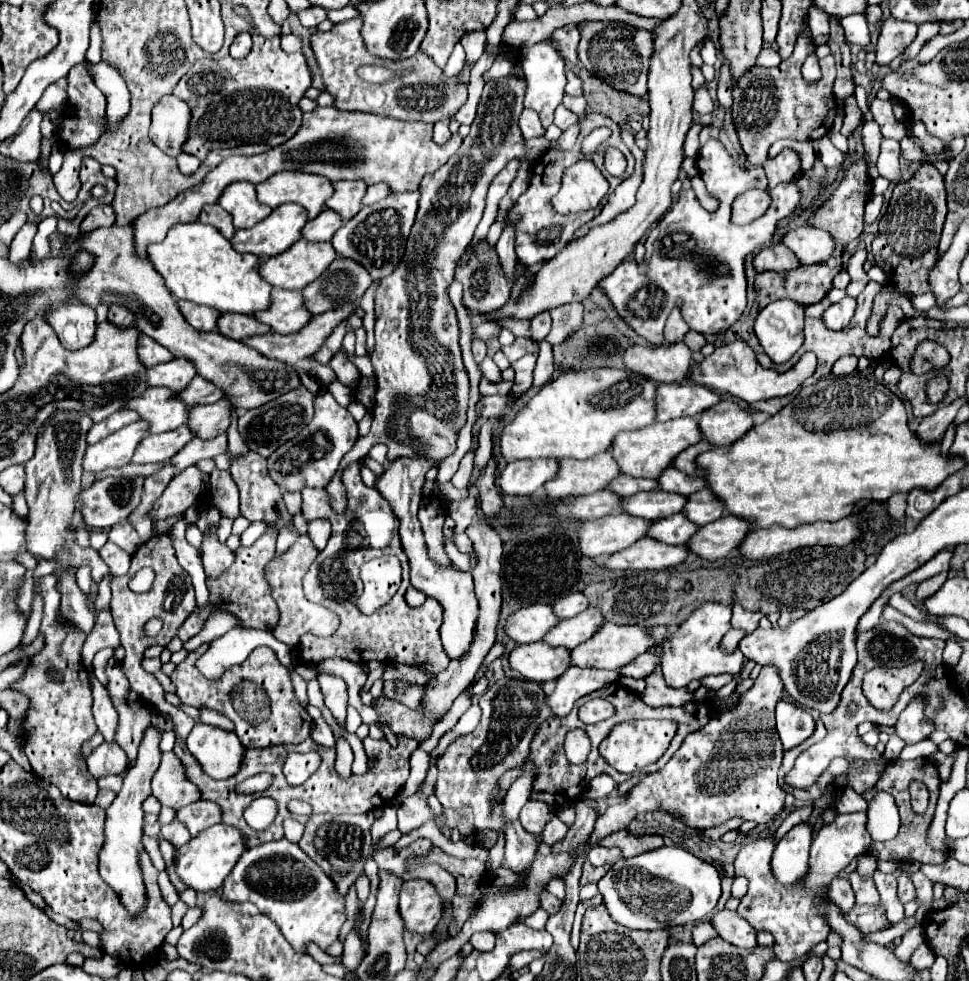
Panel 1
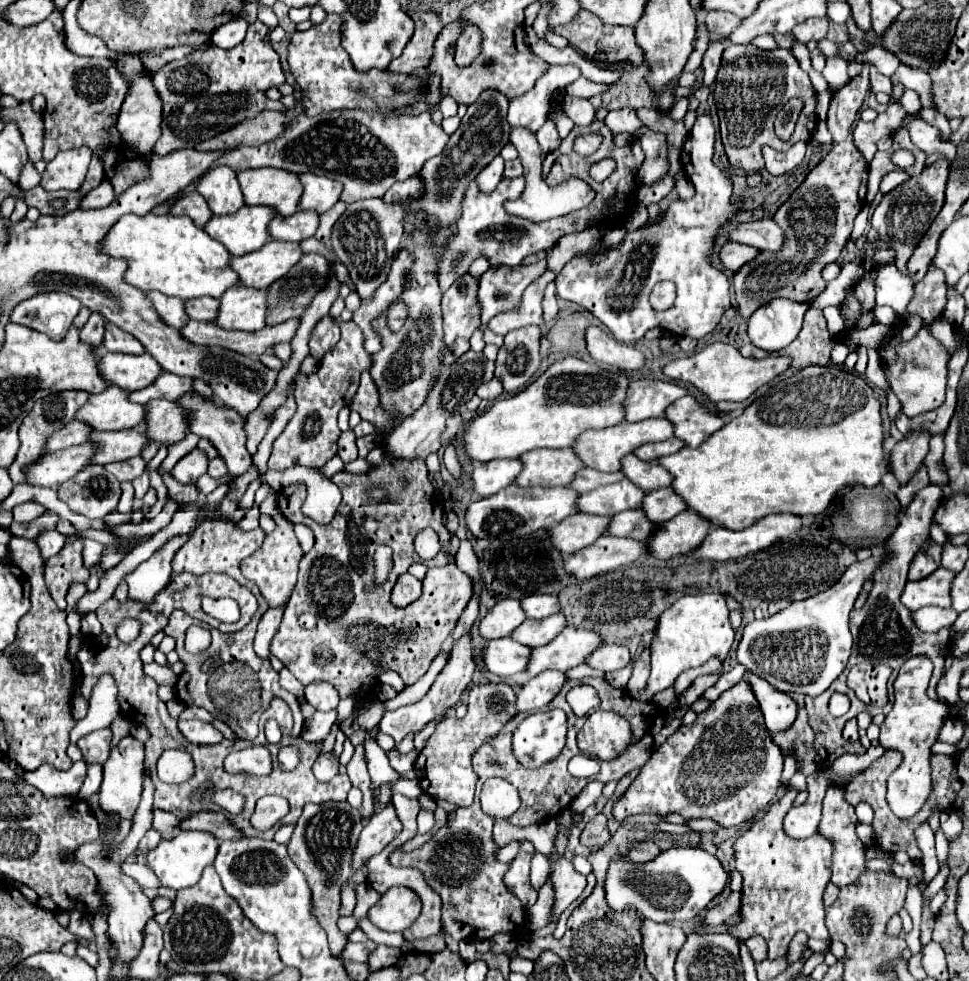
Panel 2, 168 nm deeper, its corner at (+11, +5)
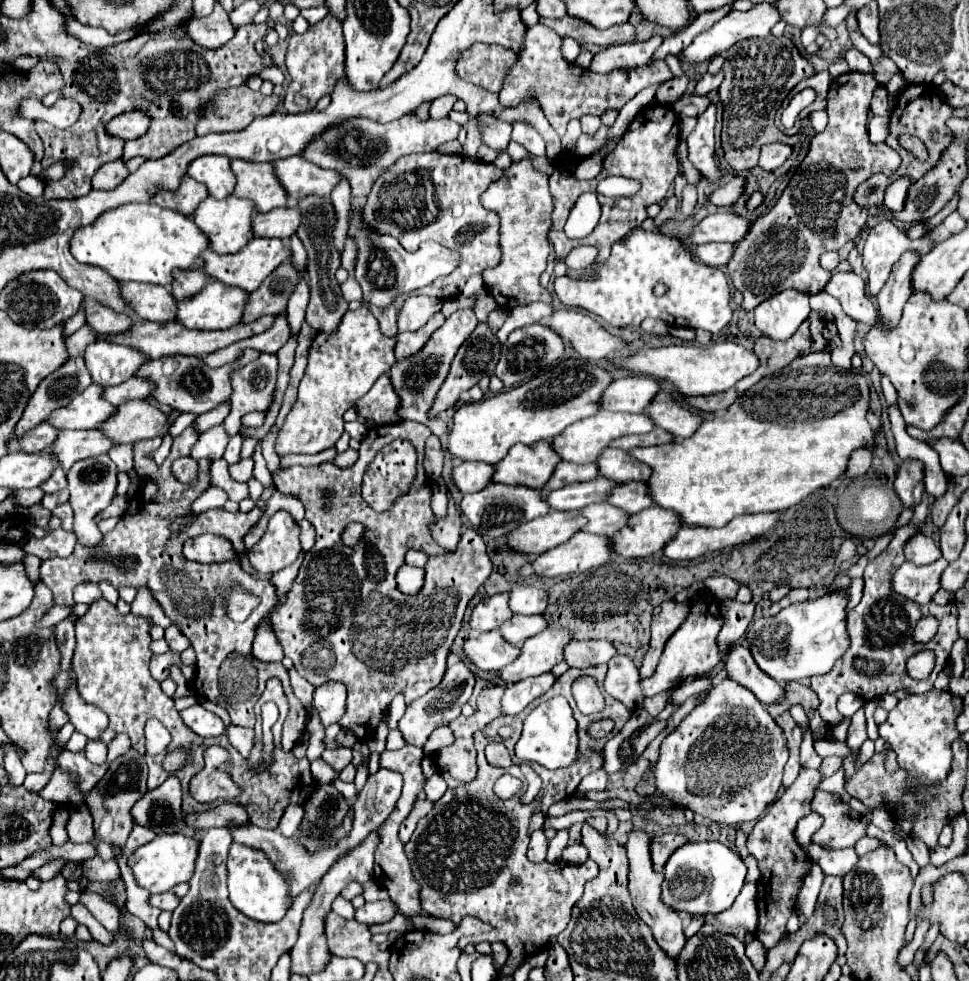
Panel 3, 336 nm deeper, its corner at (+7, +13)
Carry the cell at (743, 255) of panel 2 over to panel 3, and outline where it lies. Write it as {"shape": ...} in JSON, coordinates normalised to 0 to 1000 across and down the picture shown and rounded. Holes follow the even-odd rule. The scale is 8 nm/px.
{"shape":[[[724,249],[712,251],[710,257],[731,271],[747,271],[755,261],[755,249]]]}

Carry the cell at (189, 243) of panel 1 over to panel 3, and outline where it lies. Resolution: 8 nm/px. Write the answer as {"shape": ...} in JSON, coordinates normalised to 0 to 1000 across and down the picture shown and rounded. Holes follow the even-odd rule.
{"shape":[[[136,206],[103,218],[97,228],[85,230],[72,245],[74,261],[85,269],[109,275],[122,287],[153,287],[171,292],[178,275],[206,273],[206,257],[215,253],[215,243],[206,239],[196,220],[182,218],[161,208]]]}

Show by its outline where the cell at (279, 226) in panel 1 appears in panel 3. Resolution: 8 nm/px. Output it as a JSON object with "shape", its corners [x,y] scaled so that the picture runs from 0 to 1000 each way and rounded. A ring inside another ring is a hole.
{"shape":[[[213,202],[200,214],[202,230],[215,241],[223,259],[241,259],[260,243],[260,208],[246,202]]]}

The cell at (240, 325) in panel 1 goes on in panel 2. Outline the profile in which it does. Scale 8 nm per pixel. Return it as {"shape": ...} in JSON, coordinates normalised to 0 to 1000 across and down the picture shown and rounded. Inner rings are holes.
{"shape":[[[202,304],[198,308],[192,308],[192,320],[198,326],[221,328],[221,324],[225,322],[225,312],[227,308],[223,308],[221,304]]]}

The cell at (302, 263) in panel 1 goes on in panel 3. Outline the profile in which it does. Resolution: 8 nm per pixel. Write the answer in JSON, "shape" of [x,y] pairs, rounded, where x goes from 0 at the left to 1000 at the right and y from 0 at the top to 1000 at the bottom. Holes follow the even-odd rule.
{"shape":[[[260,243],[248,257],[235,261],[235,259],[223,259],[219,255],[211,255],[206,259],[206,263],[211,265],[208,275],[213,277],[213,281],[217,285],[225,285],[233,292],[244,292],[250,294],[254,298],[260,298],[268,292],[268,287],[285,273],[289,271],[293,265],[299,263],[299,253],[295,247],[285,245],[285,243]]]}

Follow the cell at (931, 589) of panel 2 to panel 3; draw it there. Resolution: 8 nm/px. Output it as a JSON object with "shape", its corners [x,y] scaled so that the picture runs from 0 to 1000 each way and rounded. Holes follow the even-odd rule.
{"shape":[[[974,569],[956,577],[933,573],[921,587],[921,601],[947,616],[958,616],[970,599],[970,585],[976,577],[978,573],[974,573]]]}

